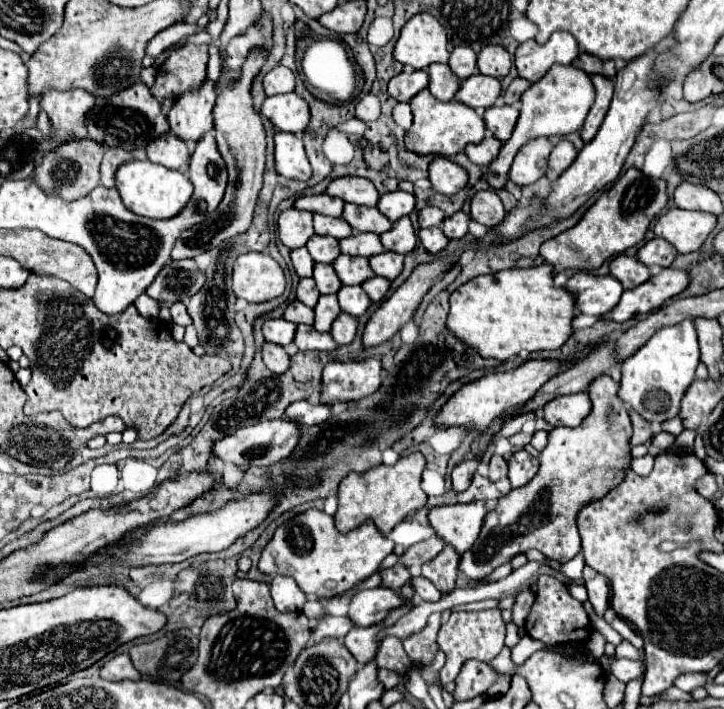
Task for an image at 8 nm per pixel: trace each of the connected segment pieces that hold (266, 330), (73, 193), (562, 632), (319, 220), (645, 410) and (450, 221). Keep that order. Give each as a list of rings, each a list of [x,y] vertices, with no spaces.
[[[279,318],[279,320],[267,320],[263,324],[263,334],[265,334],[265,340],[271,342],[271,344],[277,344],[277,346],[287,346],[293,342],[295,338],[295,330],[297,326]]]
[[[75,140],[75,142],[67,142],[63,146],[57,146],[55,150],[51,150],[45,156],[43,164],[35,170],[35,182],[39,182],[39,186],[43,186],[43,190],[47,190],[47,194],[57,192],[65,200],[83,198],[93,188],[99,186],[99,164],[101,164],[103,152],[105,152],[105,148],[91,140]]]
[[[539,576],[537,582],[537,600],[525,620],[525,632],[531,638],[537,638],[541,642],[547,644],[557,644],[557,642],[581,642],[583,638],[589,638],[591,634],[591,626],[589,626],[589,616],[583,608],[583,604],[579,600],[575,600],[565,586],[561,584],[561,580],[553,578],[553,576]]]
[[[315,214],[313,222],[315,222],[317,236],[333,236],[337,240],[343,240],[353,234],[353,228],[343,218],[327,218],[327,216]]]
[[[687,318],[681,324],[661,328],[641,350],[623,362],[619,398],[645,420],[661,424],[679,414],[679,402],[695,378],[697,364],[699,346],[693,320]]]
[[[459,212],[459,214],[453,214],[453,216],[445,218],[441,230],[445,232],[445,236],[449,240],[459,240],[467,234],[467,224],[469,224],[469,216],[465,212]]]

